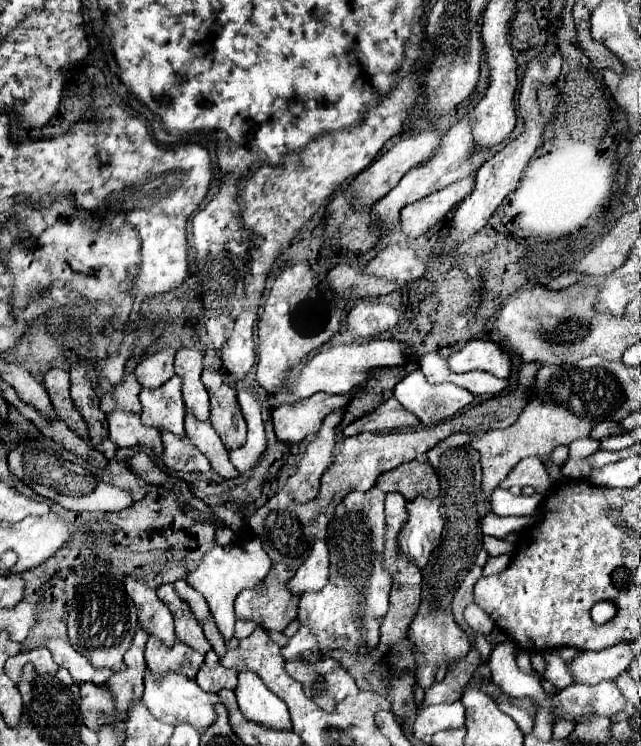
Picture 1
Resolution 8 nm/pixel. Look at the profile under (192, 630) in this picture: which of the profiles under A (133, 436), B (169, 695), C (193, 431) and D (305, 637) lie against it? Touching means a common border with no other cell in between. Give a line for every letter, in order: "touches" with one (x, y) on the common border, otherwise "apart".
A: apart
B: apart
C: apart
D: apart

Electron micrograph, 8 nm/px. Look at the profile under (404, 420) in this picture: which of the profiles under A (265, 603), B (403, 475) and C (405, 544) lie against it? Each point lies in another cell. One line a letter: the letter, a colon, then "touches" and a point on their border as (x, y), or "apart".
A: touches (380, 432)
B: apart
C: apart

